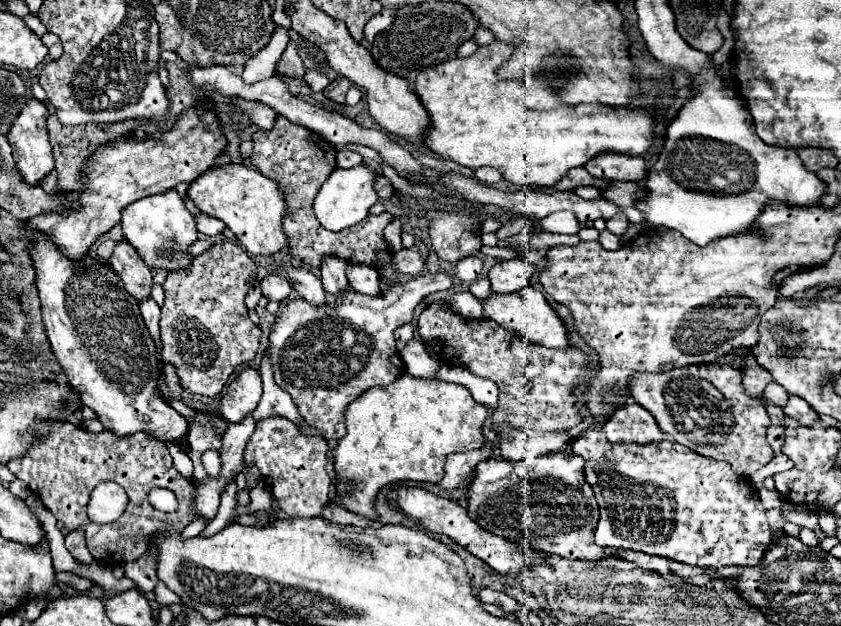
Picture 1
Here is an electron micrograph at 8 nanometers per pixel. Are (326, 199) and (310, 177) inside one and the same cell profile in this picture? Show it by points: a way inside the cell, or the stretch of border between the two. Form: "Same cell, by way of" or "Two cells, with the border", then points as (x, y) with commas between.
Two cells, with the border (336, 167), (321, 186), (312, 205), (319, 224), (325, 230), (342, 232), (344, 229), (352, 228), (355, 224), (361, 222), (368, 214)

